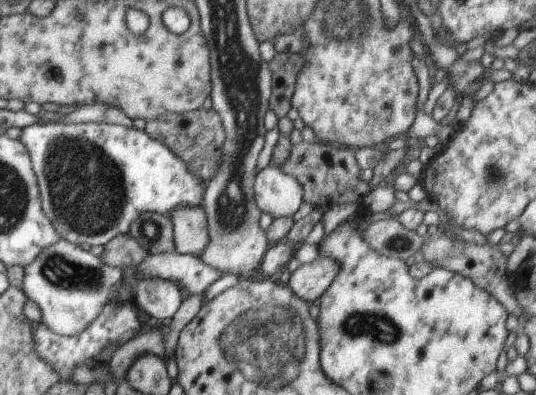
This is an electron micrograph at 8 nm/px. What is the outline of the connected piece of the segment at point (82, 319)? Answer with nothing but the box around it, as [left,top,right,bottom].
[22,240,123,336]

